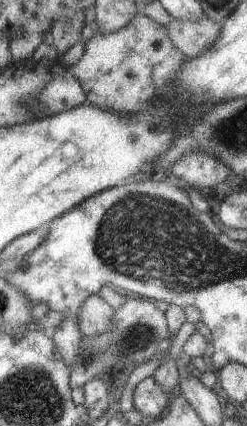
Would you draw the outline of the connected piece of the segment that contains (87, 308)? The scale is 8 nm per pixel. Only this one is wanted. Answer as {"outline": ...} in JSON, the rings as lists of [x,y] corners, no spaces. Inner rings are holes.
{"outline":[[[91,295],[82,305],[78,316],[78,329],[83,336],[93,337],[109,331],[114,310],[98,295]]]}

